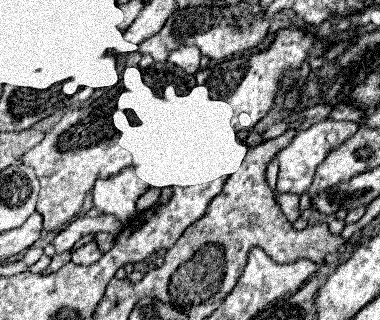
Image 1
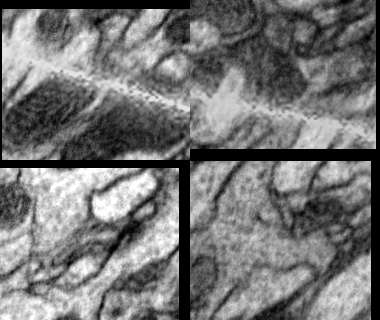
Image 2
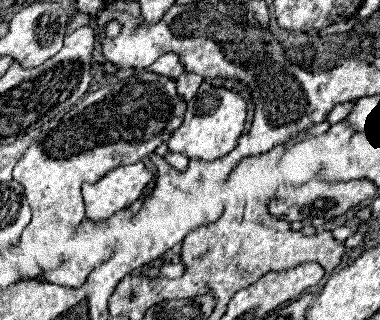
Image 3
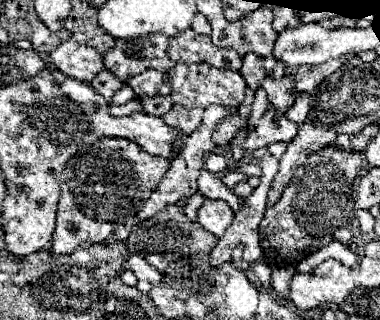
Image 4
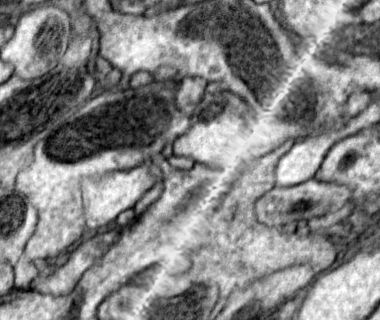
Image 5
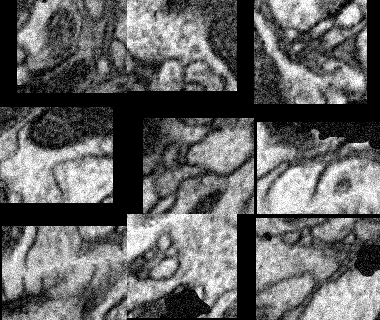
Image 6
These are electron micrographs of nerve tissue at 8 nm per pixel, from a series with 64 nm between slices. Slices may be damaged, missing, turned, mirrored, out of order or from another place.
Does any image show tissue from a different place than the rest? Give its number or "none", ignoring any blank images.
4

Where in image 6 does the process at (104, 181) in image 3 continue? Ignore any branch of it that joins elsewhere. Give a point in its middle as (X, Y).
(86, 183)

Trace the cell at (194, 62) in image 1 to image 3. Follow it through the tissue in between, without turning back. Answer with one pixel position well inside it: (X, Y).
(170, 65)

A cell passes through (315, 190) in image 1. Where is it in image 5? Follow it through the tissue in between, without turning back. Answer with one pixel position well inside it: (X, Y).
(365, 162)

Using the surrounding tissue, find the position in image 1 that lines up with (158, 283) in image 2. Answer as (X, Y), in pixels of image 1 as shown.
(161, 272)

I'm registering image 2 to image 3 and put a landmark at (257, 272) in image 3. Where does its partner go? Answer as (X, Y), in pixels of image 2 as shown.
(248, 278)

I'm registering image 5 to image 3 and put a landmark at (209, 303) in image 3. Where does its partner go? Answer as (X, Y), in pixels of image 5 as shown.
(204, 301)

